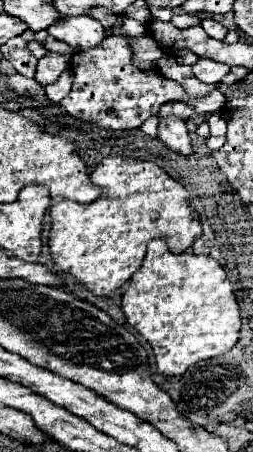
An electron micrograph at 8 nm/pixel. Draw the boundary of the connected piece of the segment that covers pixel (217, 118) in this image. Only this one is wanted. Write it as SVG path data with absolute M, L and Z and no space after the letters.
M212 113L208 125L210 125L210 135L226 135L226 121L222 119L220 113Z

